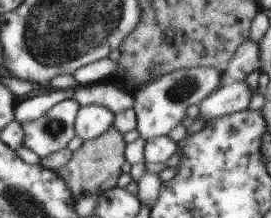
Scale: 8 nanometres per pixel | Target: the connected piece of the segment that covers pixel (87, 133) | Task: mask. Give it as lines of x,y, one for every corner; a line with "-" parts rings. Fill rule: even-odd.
100,104
83,106
77,112
74,128
83,141
95,140
114,125
115,114

